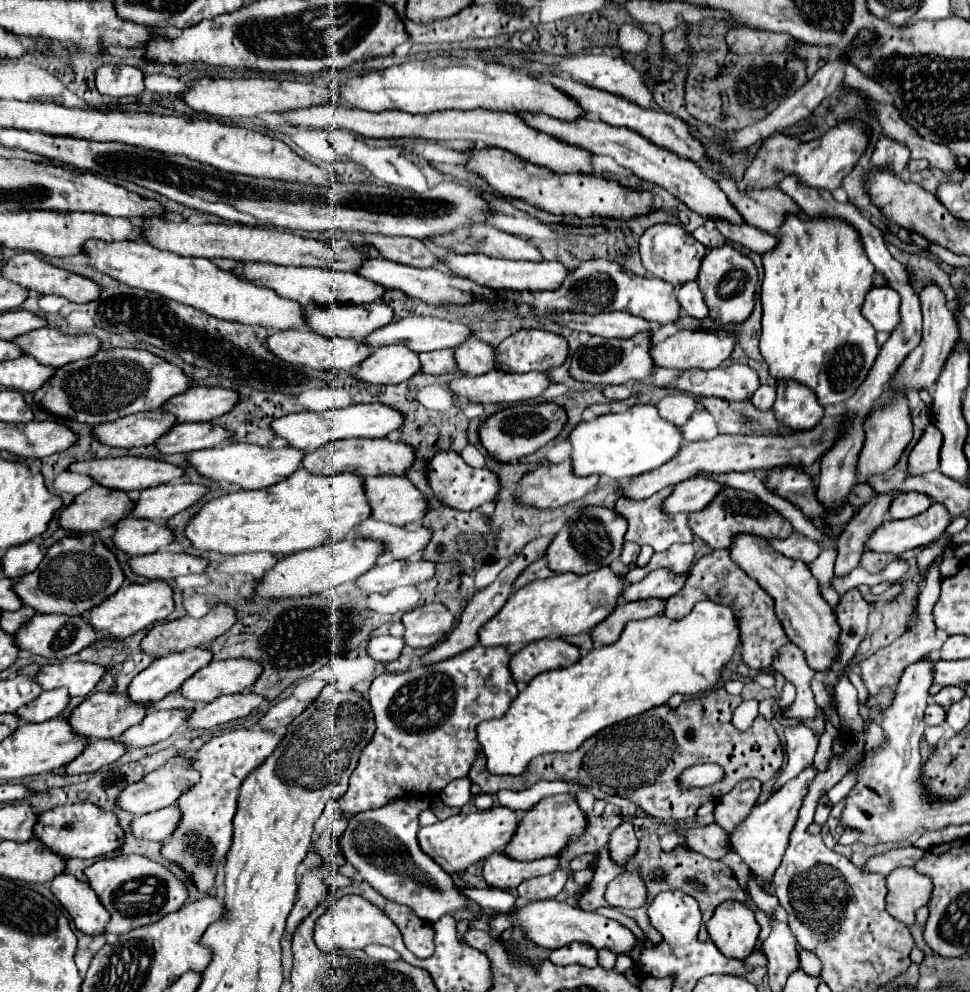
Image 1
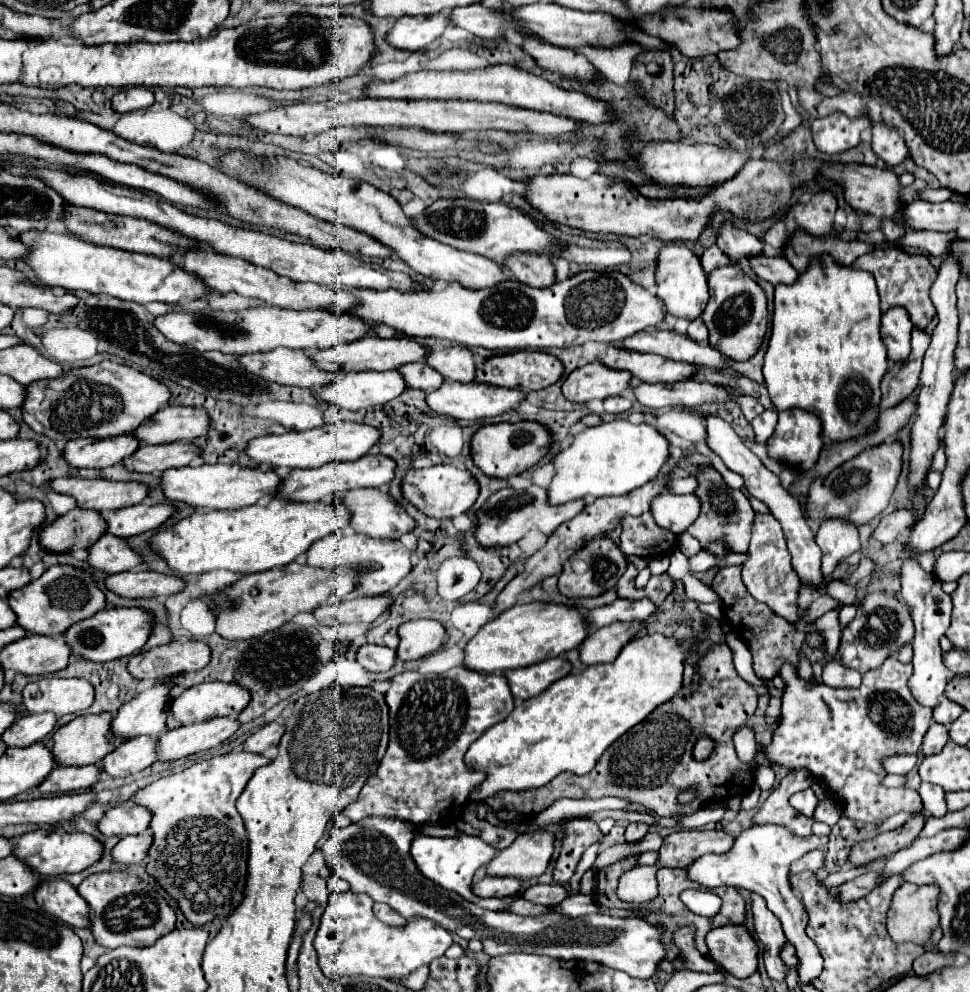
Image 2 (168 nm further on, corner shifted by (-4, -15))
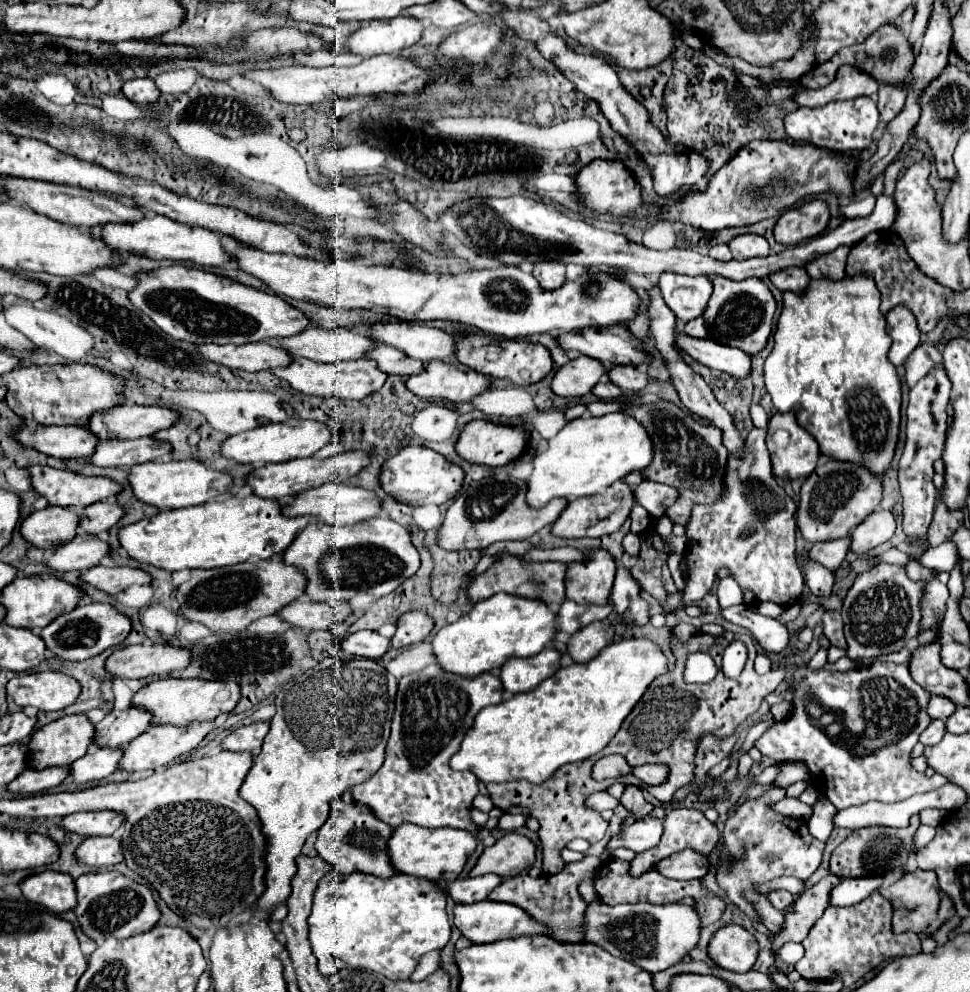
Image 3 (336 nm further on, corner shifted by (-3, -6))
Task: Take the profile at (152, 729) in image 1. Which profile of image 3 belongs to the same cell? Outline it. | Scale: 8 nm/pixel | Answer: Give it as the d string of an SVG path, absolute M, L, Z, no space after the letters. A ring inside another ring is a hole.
M89 748L87 754L79 760L75 760L69 766L69 778L73 780L73 784L85 784L85 782L95 782L95 780L103 780L109 774L113 774L119 766L119 758L121 758L123 750L95 750Z

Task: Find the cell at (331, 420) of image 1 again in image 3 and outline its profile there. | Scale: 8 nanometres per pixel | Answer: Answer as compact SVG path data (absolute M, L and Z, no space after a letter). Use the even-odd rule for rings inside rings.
M289 418L281 424L265 424L235 436L229 436L221 444L221 452L225 458L235 460L239 464L255 464L255 462L287 462L296 458L307 458L319 448L323 448L331 440L331 430L325 424L319 424L315 420L301 420L301 418Z

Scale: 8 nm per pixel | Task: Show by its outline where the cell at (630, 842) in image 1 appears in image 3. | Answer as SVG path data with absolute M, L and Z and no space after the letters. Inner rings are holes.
M631 784L625 786L625 792L621 796L621 804L631 810L633 818L643 818L653 810L653 806L649 802L645 802L641 788L639 786L631 786Z

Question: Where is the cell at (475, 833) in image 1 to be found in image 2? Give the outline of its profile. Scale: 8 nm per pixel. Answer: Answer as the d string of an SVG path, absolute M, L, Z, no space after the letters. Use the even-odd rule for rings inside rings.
M456 833L454 837L428 837L428 835L416 835L416 839L412 841L412 857L418 865L418 869L422 871L422 875L426 875L428 879L432 879L434 883L442 885L448 891L454 891L458 895L462 895L464 899L472 901L483 909L500 911L503 910L512 899L500 899L497 897L483 899L476 897L472 893L472 880L476 873L476 869L489 863L495 855L495 848L488 843L484 843L480 837L474 835L466 835L466 833Z

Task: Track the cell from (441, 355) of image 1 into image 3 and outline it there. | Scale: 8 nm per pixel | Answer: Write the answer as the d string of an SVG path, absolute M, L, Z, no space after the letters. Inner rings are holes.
M375 346L373 350L365 352L367 360L373 360L377 368L385 374L399 374L399 376L411 376L419 370L423 370L423 362L407 358L403 352L391 348L391 346Z

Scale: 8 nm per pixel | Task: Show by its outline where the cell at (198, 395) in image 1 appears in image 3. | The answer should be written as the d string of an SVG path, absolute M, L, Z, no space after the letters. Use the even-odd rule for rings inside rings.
M119 404L101 412L95 412L89 418L87 428L101 440L107 438L143 438L151 436L163 426L171 426L177 414L163 406L139 406L139 404Z

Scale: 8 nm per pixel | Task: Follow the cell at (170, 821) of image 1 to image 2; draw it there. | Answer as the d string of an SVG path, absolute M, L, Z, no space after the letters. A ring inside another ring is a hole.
M150 829L140 835L128 835L128 837L122 837L120 843L112 849L112 857L118 863L140 863L146 859L150 845L152 845Z

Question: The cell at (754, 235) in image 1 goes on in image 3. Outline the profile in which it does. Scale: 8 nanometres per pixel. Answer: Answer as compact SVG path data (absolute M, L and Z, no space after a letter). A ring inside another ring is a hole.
M793 266L791 270L783 270L779 274L773 274L769 280L773 282L773 286L777 290L781 290L781 292L787 292L789 290L793 294L803 294L805 288L811 282L811 278L805 272L805 268L797 268L797 266Z

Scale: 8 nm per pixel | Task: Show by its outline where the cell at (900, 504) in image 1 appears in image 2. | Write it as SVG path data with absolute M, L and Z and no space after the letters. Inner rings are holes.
M898 509L898 511L882 517L882 521L878 523L878 527L874 529L872 535L880 543L892 543L900 533L908 531L914 523L916 523L916 511L912 511L912 509Z

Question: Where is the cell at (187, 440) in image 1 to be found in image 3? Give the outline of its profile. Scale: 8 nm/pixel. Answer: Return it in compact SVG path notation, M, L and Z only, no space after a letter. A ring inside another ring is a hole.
M137 438L137 440L101 440L91 456L95 466L117 466L131 468L135 464L143 464L161 456L167 456L171 450L163 446L163 442L155 442L153 438Z

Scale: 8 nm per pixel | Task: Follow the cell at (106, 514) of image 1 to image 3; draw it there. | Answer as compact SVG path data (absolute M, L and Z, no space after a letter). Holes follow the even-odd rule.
M47 506L33 512L21 524L21 536L35 548L55 548L75 536L79 516L69 508Z

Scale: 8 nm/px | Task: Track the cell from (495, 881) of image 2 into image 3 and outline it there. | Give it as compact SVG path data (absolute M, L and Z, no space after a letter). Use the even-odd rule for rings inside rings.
M485 874L485 876L453 880L453 882L439 880L439 886L443 886L443 890L447 890L451 894L455 904L475 904L475 902L485 900L487 894L495 886L499 886L499 882L501 882L501 878L497 874Z

